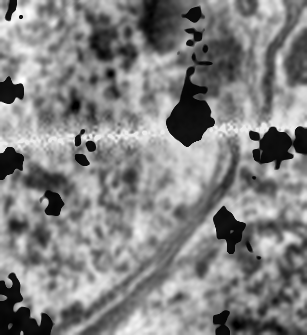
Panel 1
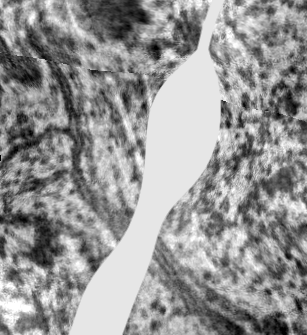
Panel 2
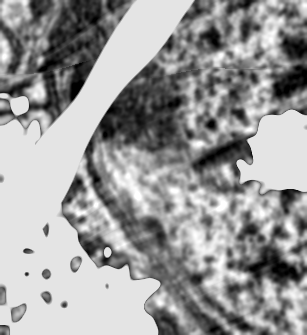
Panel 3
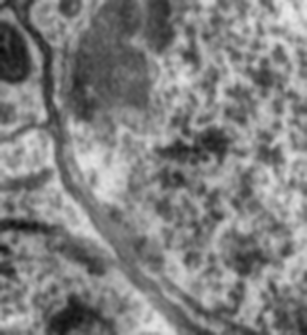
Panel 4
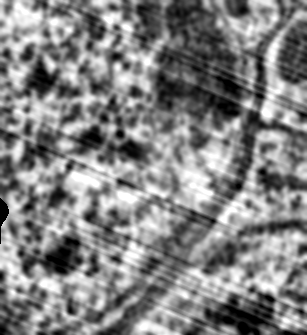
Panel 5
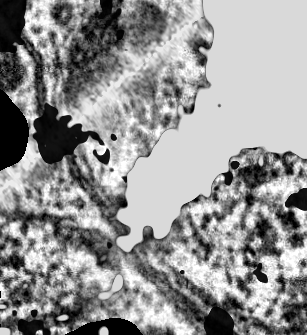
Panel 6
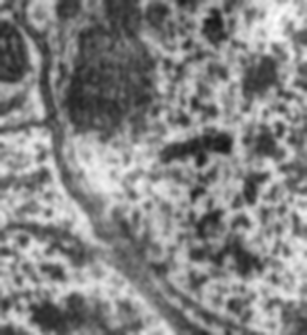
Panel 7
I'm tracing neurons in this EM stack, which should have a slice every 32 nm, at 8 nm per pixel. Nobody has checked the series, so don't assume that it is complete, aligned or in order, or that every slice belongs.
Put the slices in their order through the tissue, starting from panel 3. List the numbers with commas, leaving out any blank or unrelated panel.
3, 7, 5, 4, 6, 1, 2

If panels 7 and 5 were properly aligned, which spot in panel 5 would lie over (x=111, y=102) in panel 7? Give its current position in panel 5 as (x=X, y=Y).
(x=195, y=102)

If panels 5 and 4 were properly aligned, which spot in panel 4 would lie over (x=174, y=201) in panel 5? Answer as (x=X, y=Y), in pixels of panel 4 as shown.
(x=132, y=201)

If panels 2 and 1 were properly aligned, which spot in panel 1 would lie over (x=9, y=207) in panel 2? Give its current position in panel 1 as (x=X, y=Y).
(x=280, y=214)

